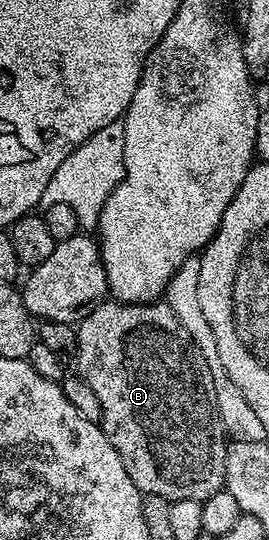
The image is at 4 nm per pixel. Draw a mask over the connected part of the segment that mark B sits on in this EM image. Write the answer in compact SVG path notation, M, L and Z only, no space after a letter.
M109 298L102 302L95 310L87 313L76 325L76 330L76 375L83 377L87 382L87 386L91 386L91 390L95 390L95 398L99 398L99 406L101 407L101 418L99 421L101 429L107 434L111 446L115 446L119 458L123 458L123 466L127 466L127 474L131 474L131 482L135 482L137 489L142 494L162 496L170 500L170 502L175 500L203 501L211 498L211 494L222 491L225 486L225 449L227 447L227 437L225 427L221 425L219 410L215 402L215 382L211 378L211 370L207 366L203 354L197 349L197 344L187 334L187 330L183 330L183 326L179 326L179 318L175 318L175 314L169 308L169 305L164 302L122 304L119 300Z

